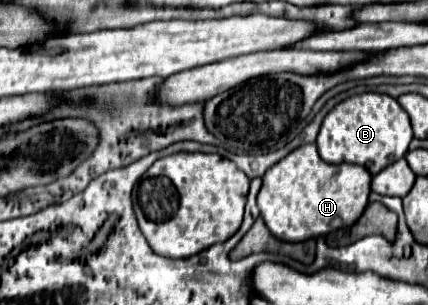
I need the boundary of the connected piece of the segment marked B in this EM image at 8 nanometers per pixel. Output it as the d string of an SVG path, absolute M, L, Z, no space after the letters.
M362 93L338 103L322 121L316 145L326 163L356 163L372 175L402 159L412 141L412 125L400 103L382 93Z

